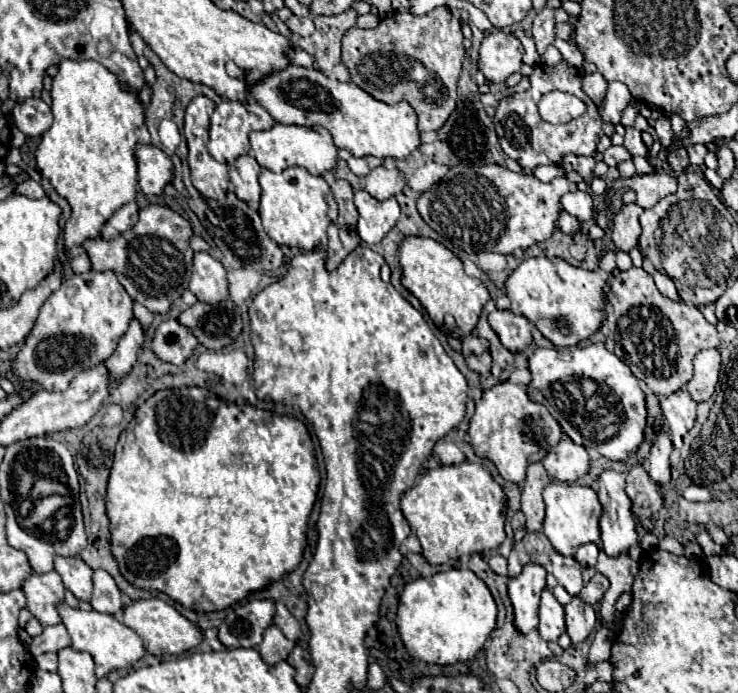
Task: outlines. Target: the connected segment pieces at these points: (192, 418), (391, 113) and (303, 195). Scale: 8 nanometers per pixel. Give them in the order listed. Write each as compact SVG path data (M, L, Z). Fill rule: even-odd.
M205 388L159 390L137 408L133 422L121 432L115 448L111 476L107 482L107 516L109 516L109 532L111 532L111 552L119 564L121 576L135 588L163 592L175 602L179 602L183 608L195 612L225 610L231 604L245 600L251 592L257 592L269 586L271 582L281 580L283 576L287 576L299 566L305 548L307 520L317 500L317 488L319 488L319 472L313 454L313 442L309 438L307 428L297 418L273 416L271 412L255 410L249 404L243 406L229 404Z
M289 64L281 72L273 72L249 88L249 96L257 100L279 124L325 126L337 148L349 150L353 156L377 158L407 158L419 146L417 114L407 102L389 106L375 100L353 82L339 82L327 78L315 68Z
M293 166L279 174L263 170L259 184L263 188L259 216L271 240L279 246L285 244L301 250L321 250L327 246L327 228L337 220L337 202L329 184L321 176L313 176L305 168Z

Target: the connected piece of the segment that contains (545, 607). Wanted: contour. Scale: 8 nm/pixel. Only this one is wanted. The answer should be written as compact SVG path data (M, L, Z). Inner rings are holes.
M549 588L543 590L541 594L541 604L539 604L539 634L547 642L557 642L557 638L565 632L565 616L563 616L563 606L557 602L553 592Z

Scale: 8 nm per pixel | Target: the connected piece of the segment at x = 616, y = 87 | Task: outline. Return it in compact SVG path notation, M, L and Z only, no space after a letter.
M609 82L607 84L607 92L605 92L605 98L603 102L597 106L599 114L601 114L601 120L603 122L611 122L611 124L617 124L619 118L621 118L621 110L631 104L631 94L627 90L625 84L621 82Z

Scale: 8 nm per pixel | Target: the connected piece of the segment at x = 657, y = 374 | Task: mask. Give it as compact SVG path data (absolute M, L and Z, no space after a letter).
M635 266L613 276L605 318L609 336L615 342L613 352L657 396L669 396L683 388L693 378L693 356L699 350L719 346L715 326L711 326L695 306L665 298L653 278Z

